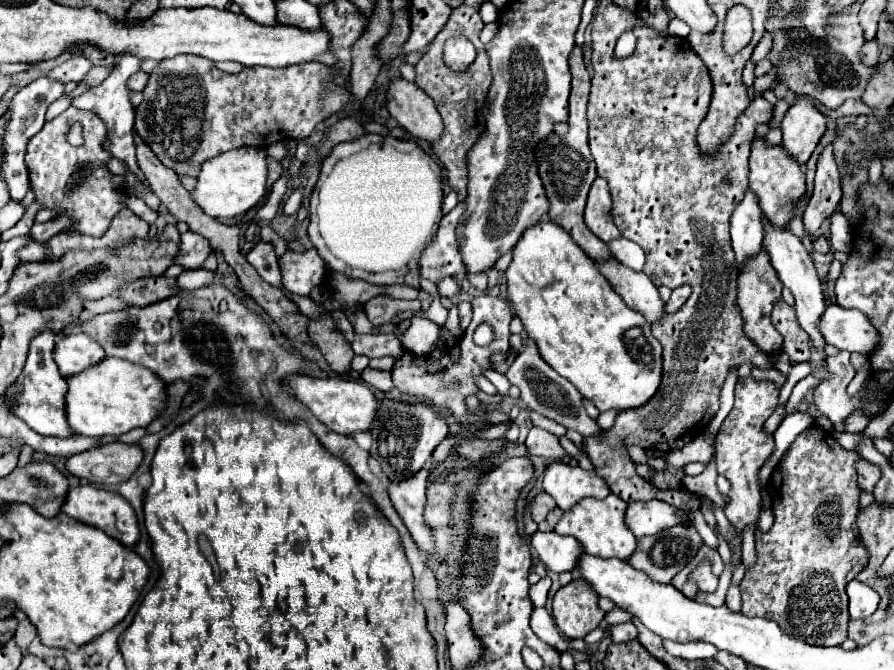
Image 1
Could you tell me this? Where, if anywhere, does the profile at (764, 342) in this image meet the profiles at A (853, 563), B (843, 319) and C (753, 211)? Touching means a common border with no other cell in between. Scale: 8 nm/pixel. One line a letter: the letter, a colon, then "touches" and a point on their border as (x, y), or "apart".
A: apart
B: apart
C: touches (751, 258)

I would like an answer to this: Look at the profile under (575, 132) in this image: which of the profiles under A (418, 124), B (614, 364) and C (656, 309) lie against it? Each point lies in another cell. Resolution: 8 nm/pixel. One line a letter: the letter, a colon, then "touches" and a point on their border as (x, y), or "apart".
A: apart
B: touches (571, 238)
C: touches (600, 260)

